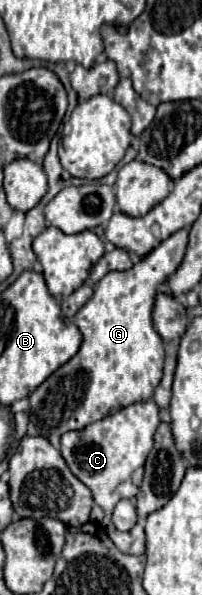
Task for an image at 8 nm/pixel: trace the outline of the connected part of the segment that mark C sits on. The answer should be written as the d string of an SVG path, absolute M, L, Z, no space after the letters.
M149 399L145 403L123 407L117 413L91 423L83 431L71 431L61 437L61 455L67 461L71 473L75 473L75 477L91 489L93 501L105 509L105 521L101 521L103 525L111 521L109 515L117 501L131 499L139 493L139 485L143 481L143 465L147 453L151 451L155 429L161 423L159 415L159 405Z

